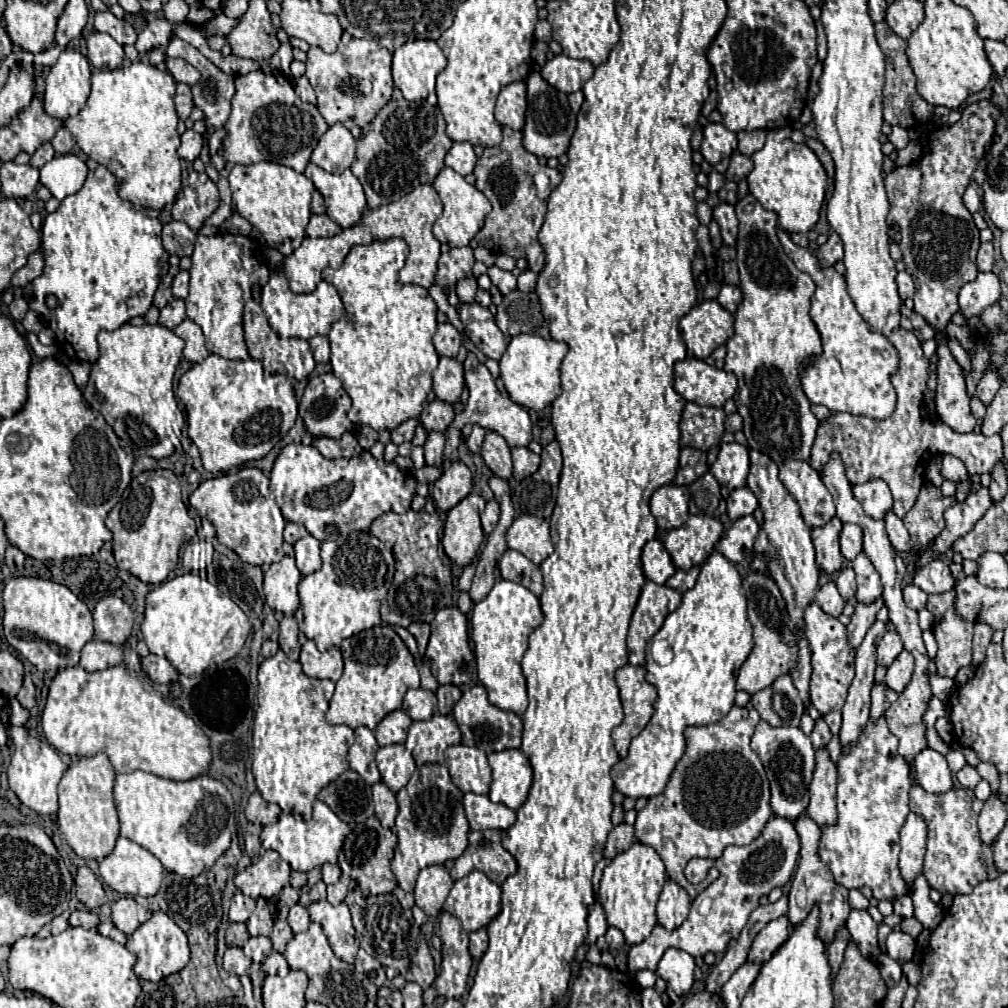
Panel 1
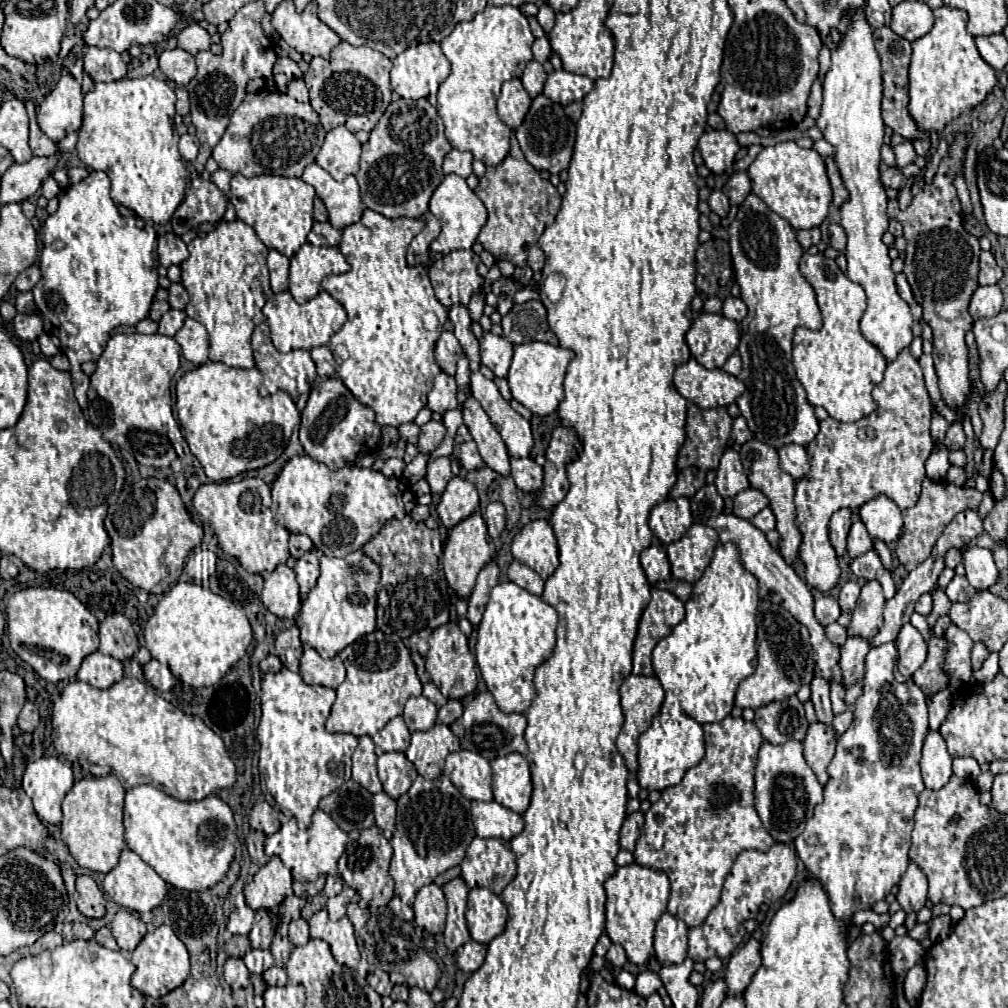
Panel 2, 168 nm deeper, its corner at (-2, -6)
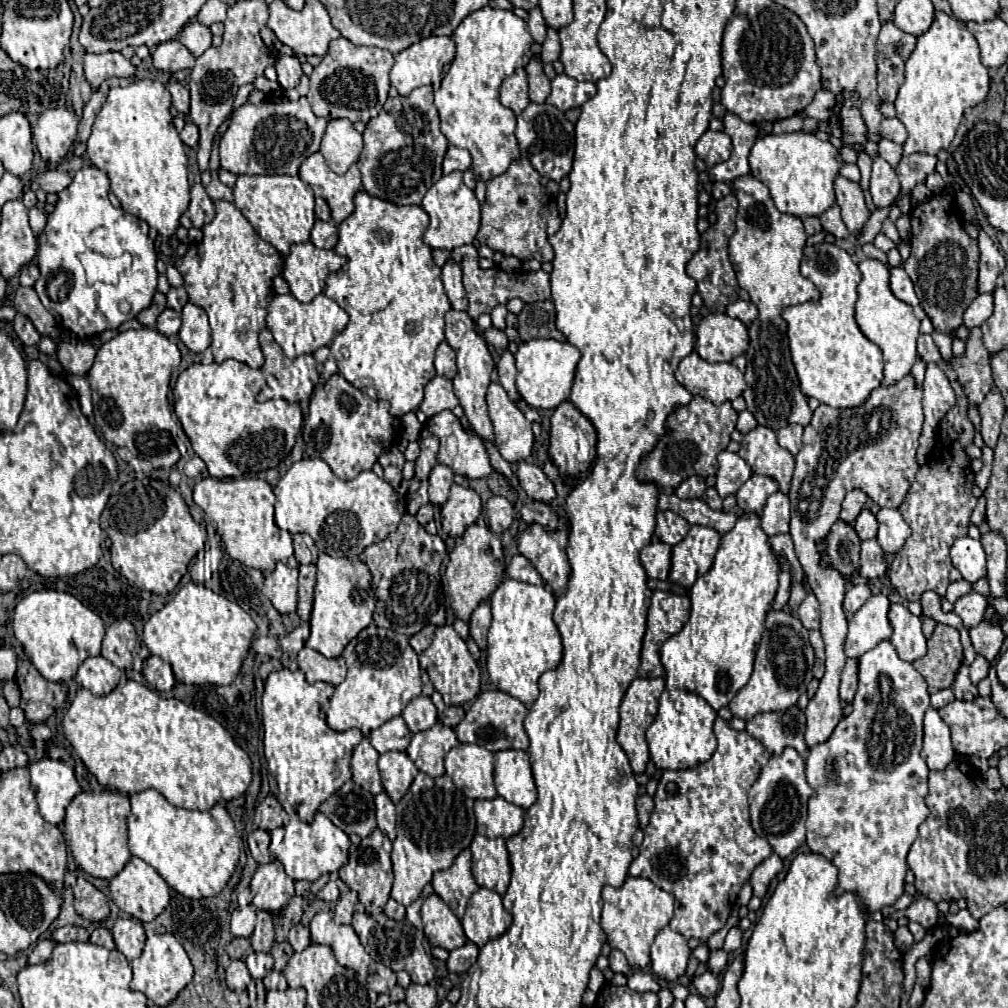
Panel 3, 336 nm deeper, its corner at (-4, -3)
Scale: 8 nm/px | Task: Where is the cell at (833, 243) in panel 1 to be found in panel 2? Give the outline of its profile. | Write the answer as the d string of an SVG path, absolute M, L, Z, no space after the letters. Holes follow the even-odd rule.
M830 224L828 226L830 232L830 246L836 250L844 250L846 248L846 232L840 224Z

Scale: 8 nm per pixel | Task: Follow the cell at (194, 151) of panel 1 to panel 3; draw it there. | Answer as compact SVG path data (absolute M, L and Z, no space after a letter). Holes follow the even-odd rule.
M186 123L186 127L180 131L180 139L184 141L184 145L196 147L198 145L198 127L194 123Z

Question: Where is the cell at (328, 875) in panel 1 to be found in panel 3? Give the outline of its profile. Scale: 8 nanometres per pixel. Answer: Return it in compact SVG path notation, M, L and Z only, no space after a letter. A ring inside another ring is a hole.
M329 881L323 889L316 895L324 901L333 902L337 900L340 896L340 891L335 883L335 881Z

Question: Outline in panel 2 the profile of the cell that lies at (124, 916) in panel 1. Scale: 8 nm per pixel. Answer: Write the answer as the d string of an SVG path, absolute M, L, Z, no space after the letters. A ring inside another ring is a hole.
M120 910L114 916L110 928L120 950L124 952L132 952L146 934L146 924L134 912L128 912L128 910Z

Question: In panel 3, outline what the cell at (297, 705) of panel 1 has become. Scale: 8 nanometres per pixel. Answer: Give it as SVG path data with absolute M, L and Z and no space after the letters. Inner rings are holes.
M280 669L272 671L262 695L262 725L264 725L264 757L268 771L278 785L278 801L288 815L298 815L300 821L312 823L320 803L334 795L350 777L352 749L362 741L358 729L338 733L328 727L326 711L334 687L328 683L308 683L302 671Z

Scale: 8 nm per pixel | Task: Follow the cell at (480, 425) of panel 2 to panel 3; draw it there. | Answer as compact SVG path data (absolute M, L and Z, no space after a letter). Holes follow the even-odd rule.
M448 311L446 313L446 341L450 347L456 351L456 363L458 363L458 373L454 377L454 393L464 409L466 419L470 421L472 429L482 441L494 441L494 429L486 411L486 389L490 385L490 373L494 371L494 359L488 353L484 337L476 335L474 331L474 321L468 317L468 313L462 311Z

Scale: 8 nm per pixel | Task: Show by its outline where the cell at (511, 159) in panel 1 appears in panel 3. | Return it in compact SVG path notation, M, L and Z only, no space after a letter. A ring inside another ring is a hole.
M520 157L508 167L506 173L486 183L482 225L476 239L482 245L488 245L492 251L518 257L520 261L552 261L554 251L548 243L548 237L558 231L562 221L558 211L550 211L552 207L556 205L552 203L552 197L546 193L546 187L540 183L540 173L532 167L532 163L526 157Z

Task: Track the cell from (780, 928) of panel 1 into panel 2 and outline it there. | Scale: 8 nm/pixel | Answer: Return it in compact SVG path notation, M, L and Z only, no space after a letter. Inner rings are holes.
M748 940L740 950L730 956L724 974L728 996L740 996L746 990L752 974L756 972L756 966L760 966L760 954L756 954L756 946L760 946L758 940Z

